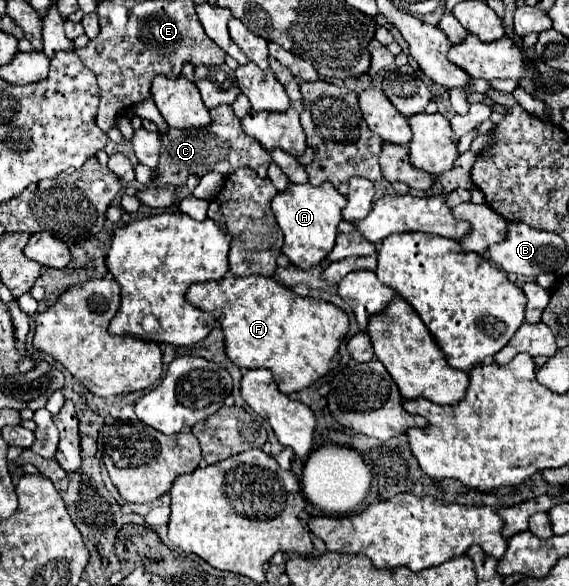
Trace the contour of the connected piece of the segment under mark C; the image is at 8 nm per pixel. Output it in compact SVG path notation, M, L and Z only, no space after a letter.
M223 104L217 108L211 108L211 124L205 128L187 128L177 130L169 128L167 132L159 134L161 138L161 150L159 150L159 164L155 174L155 184L173 184L181 186L189 176L205 176L209 170L219 172L223 176L229 176L237 168L253 168L261 178L267 178L267 166L271 164L271 154L239 124L239 118L233 114L231 106Z

